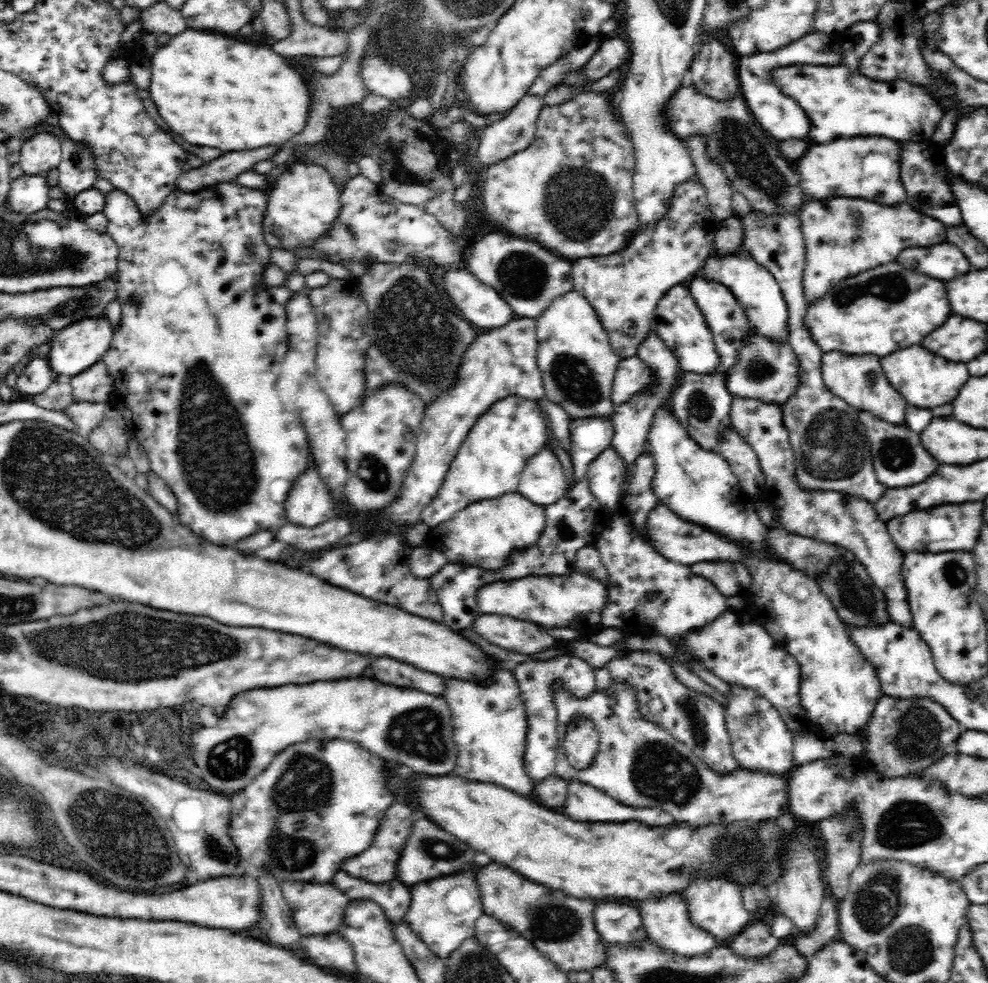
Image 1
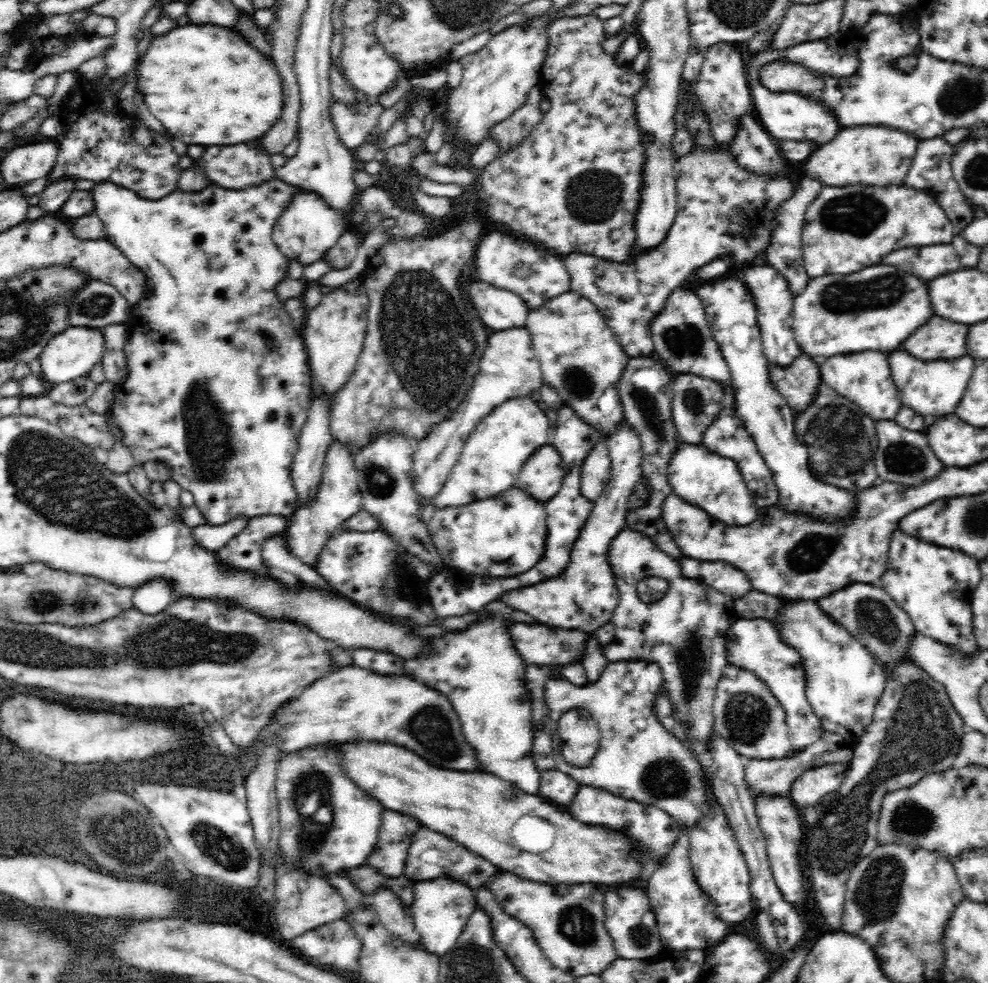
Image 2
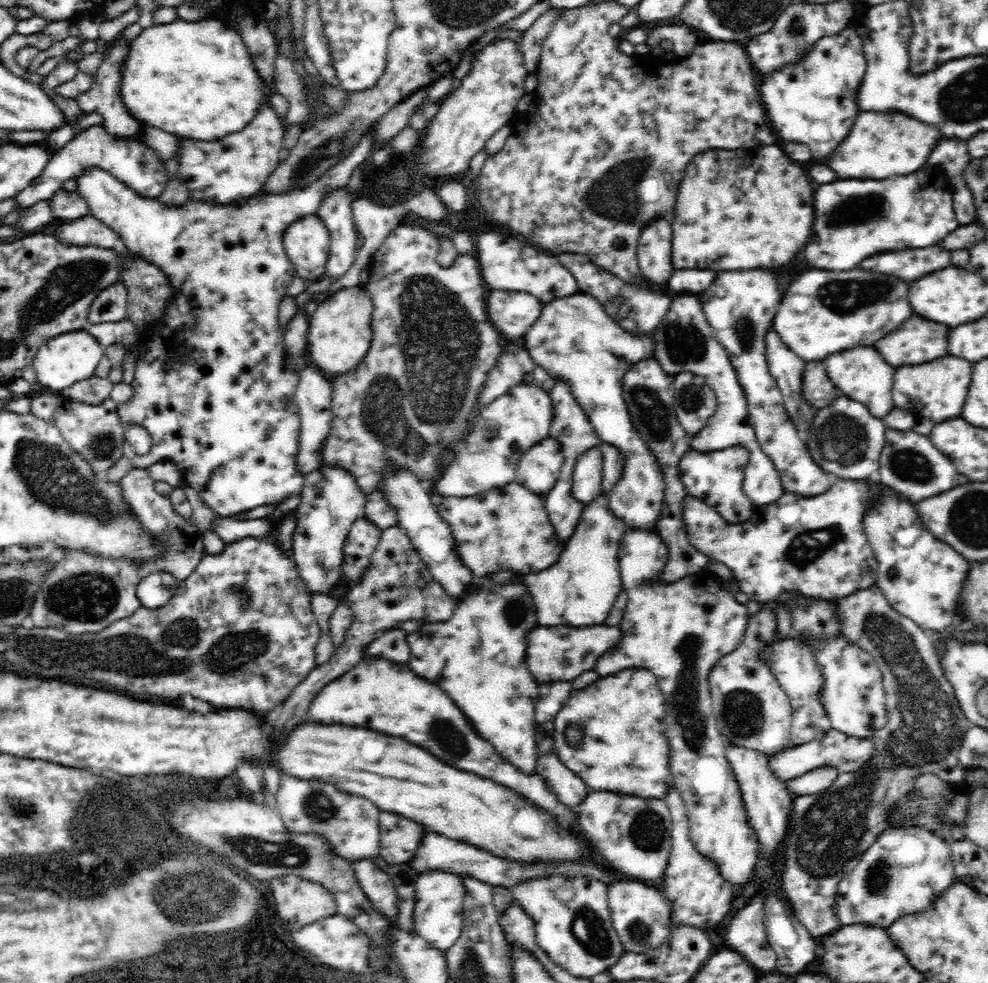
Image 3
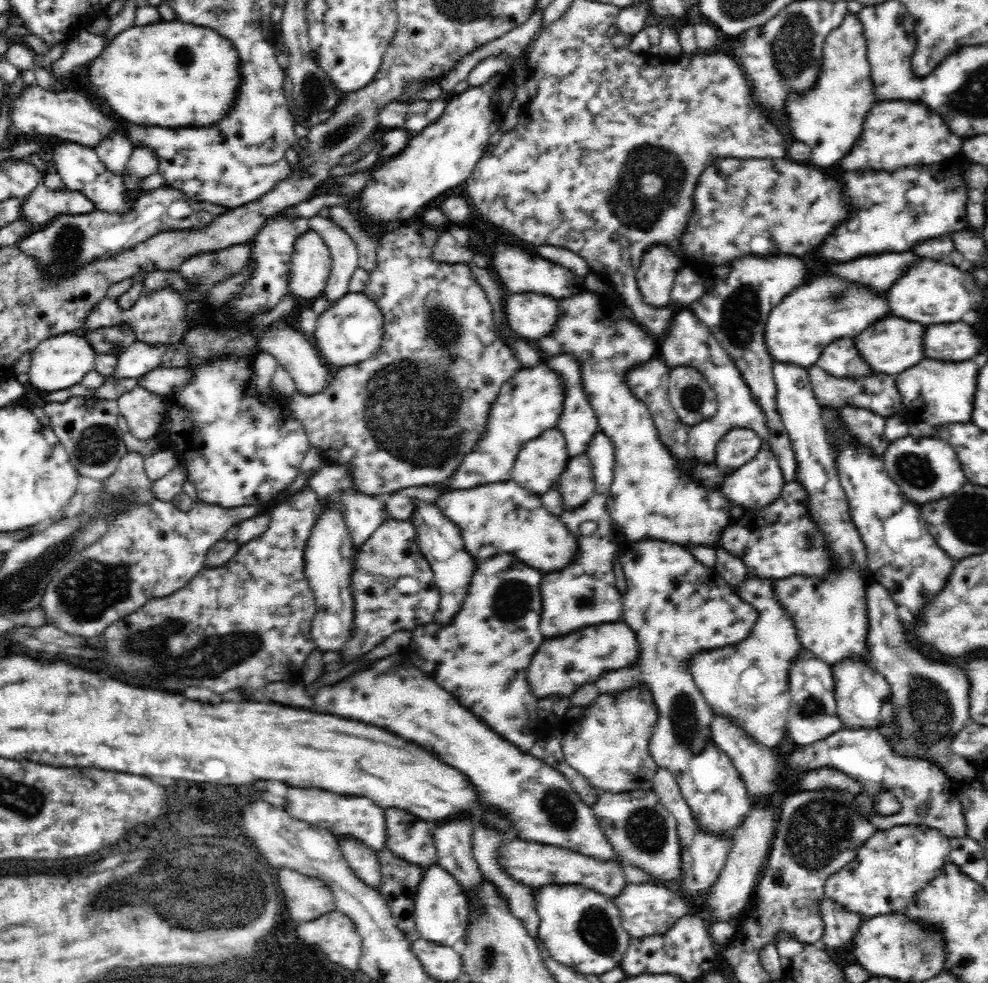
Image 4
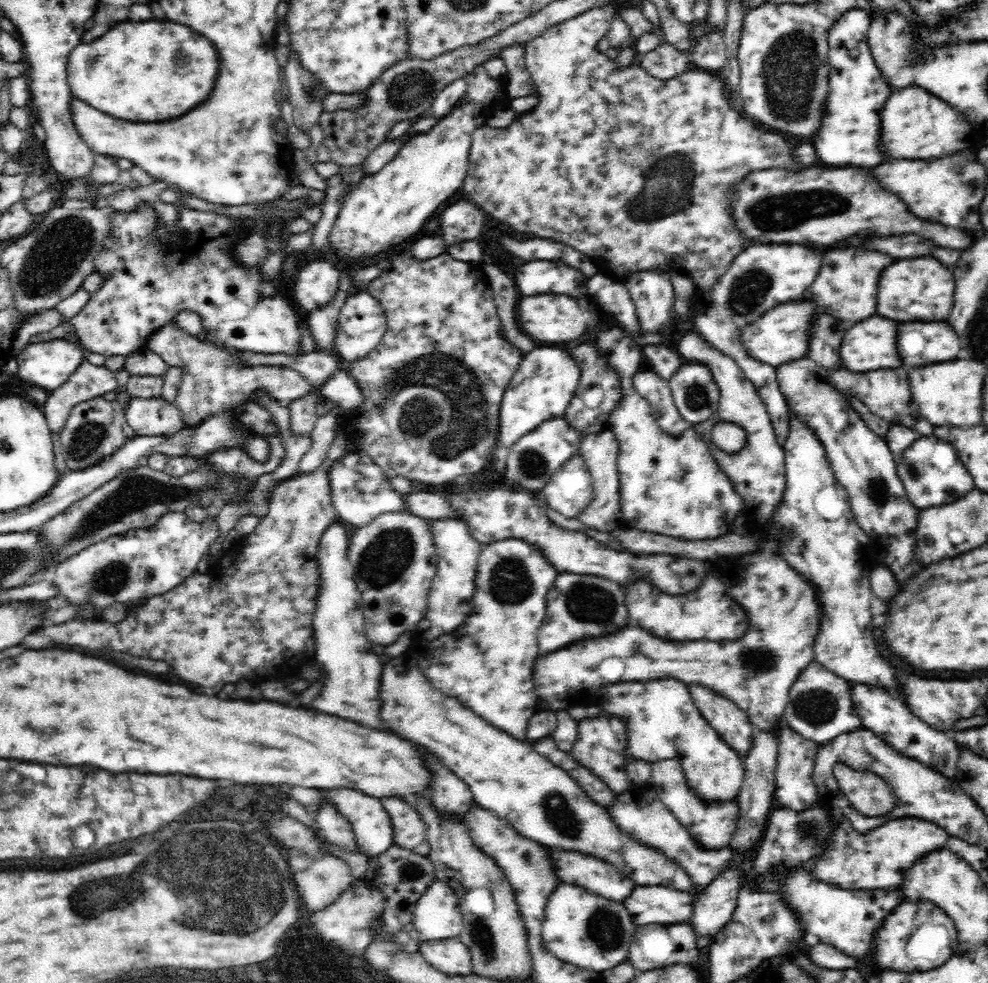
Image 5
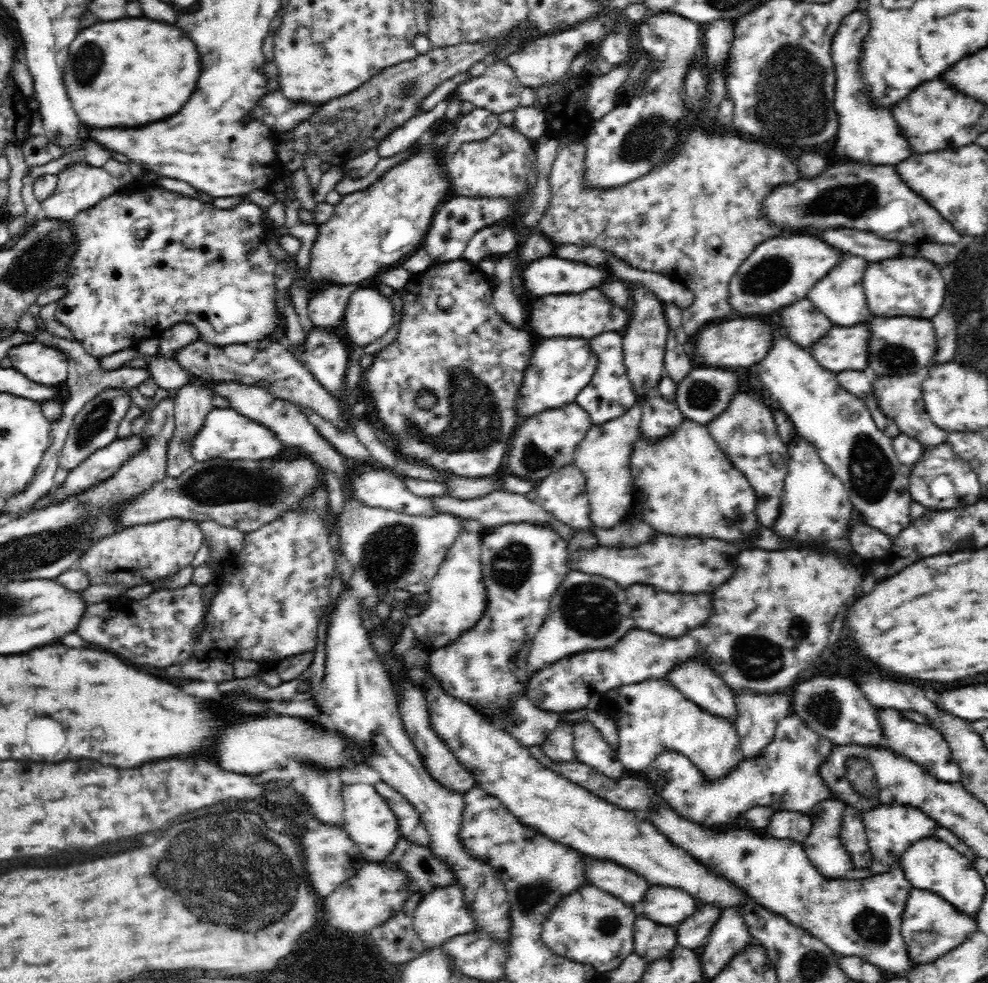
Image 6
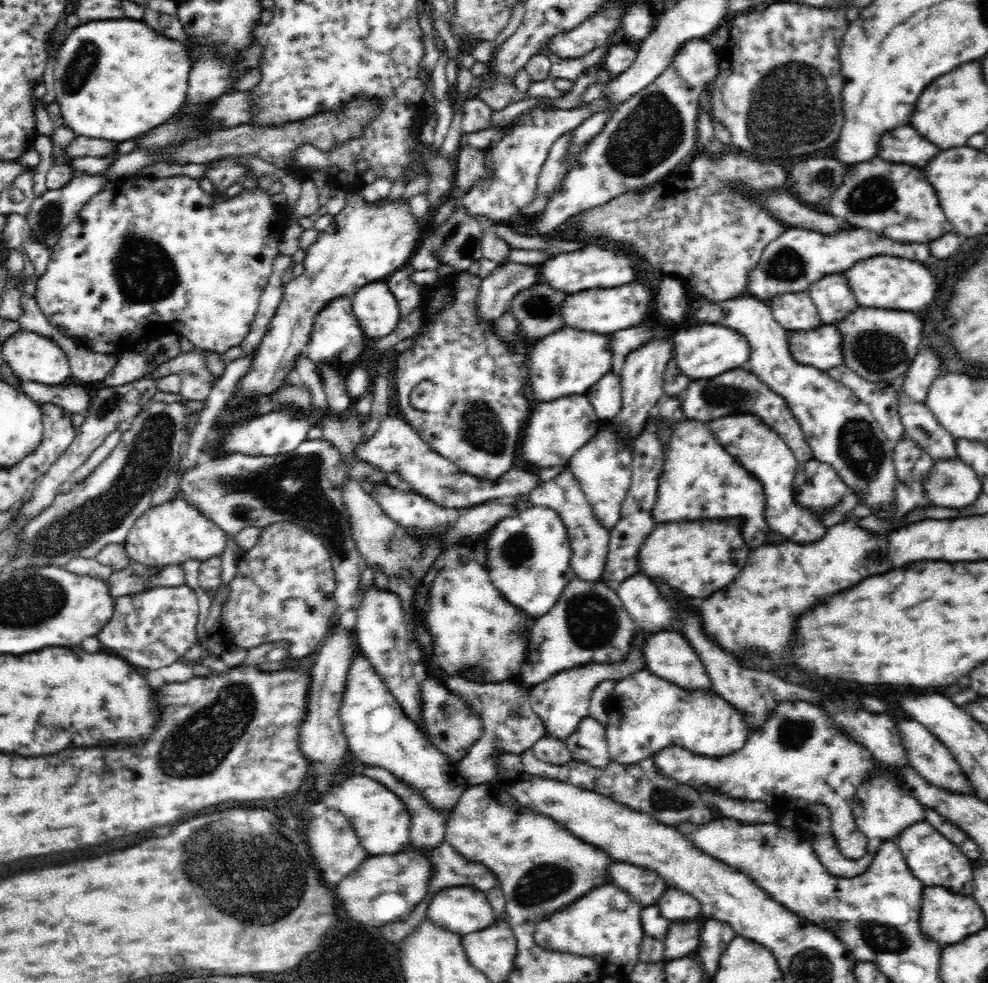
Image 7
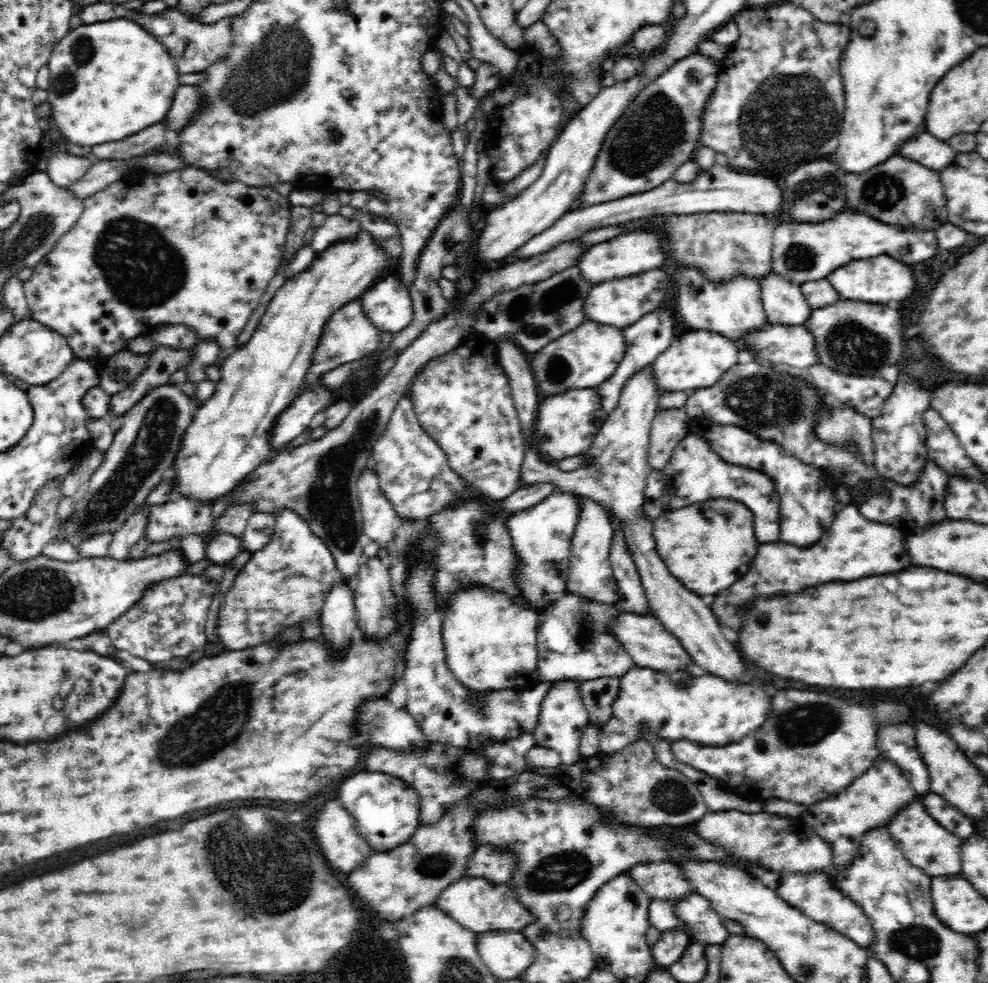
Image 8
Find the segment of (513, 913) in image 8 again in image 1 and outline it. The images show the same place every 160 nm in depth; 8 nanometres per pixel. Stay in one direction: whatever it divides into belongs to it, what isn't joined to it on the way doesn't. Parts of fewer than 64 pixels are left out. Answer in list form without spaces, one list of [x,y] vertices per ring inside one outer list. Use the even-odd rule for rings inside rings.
[[[477,863],[466,870],[410,886],[411,902],[404,922],[442,960],[450,958],[462,942],[474,937],[476,922],[485,915],[478,890],[479,877],[480,865]]]

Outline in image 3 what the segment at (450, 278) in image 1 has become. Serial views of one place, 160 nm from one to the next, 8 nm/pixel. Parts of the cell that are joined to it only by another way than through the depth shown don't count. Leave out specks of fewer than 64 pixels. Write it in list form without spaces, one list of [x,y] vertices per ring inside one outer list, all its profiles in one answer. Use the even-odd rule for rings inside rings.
[[[492,292],[486,306],[490,306],[487,310],[494,328],[516,338],[528,332],[542,310],[542,302],[530,294],[506,296],[502,292]]]

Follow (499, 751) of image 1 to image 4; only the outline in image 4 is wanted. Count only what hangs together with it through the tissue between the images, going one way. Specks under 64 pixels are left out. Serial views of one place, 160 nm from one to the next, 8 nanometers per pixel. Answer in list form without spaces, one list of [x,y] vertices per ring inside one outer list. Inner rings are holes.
[[[504,553],[484,559],[477,565],[471,579],[470,592],[454,618],[446,624],[434,622],[412,629],[411,642],[403,653],[407,662],[417,666],[427,677],[434,678],[482,723],[486,723],[502,739],[514,743],[524,753],[530,752],[538,740],[536,708],[539,697],[532,692],[526,678],[526,668],[544,640],[543,634],[540,634],[540,580],[542,572],[528,568],[512,554]]]

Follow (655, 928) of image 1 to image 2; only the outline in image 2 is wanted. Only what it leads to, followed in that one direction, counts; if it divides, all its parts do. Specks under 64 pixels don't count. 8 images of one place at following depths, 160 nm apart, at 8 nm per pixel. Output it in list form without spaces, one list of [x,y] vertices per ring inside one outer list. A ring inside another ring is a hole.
[[[685,828],[672,845],[670,854],[667,854],[656,866],[658,870],[651,870],[652,876],[648,878],[646,896],[650,901],[650,907],[655,915],[658,933],[661,937],[663,950],[672,949],[680,952],[688,950],[707,950],[716,947],[726,936],[724,922],[715,916],[714,903],[700,891],[698,883],[694,881],[689,855],[689,837]]]

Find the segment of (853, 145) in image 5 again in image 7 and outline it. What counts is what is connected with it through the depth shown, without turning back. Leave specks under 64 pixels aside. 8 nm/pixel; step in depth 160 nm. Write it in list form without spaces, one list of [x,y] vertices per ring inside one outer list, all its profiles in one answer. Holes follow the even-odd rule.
[[[902,126],[898,130],[890,130],[886,138],[878,140],[876,157],[889,163],[906,163],[924,166],[940,152],[938,146],[932,146],[926,138],[922,138],[914,128]]]

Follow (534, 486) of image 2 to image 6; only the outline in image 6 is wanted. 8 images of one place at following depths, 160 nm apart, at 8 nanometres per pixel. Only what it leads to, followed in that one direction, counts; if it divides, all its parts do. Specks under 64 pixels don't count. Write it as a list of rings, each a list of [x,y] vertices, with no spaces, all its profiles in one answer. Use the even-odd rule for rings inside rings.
[[[575,402],[524,420],[515,430],[509,445],[510,452],[506,456],[510,475],[538,484],[557,469],[572,465],[576,448],[592,425],[590,415]]]

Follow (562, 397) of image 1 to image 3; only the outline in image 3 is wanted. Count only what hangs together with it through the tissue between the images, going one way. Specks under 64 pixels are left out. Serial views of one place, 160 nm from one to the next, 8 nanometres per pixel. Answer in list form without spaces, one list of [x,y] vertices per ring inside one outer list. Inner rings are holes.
[[[580,292],[571,294],[568,298],[558,298],[550,301],[544,306],[542,314],[534,320],[534,328],[528,330],[528,334],[522,337],[525,347],[534,359],[534,362],[548,371],[550,377],[555,381],[562,379],[570,393],[574,395],[578,404],[590,419],[596,435],[601,443],[613,445],[622,451],[626,457],[626,468],[622,480],[613,488],[610,496],[610,510],[620,520],[623,520],[630,529],[646,529],[654,531],[656,518],[661,514],[664,501],[664,482],[661,475],[661,465],[657,458],[646,447],[644,440],[639,436],[638,431],[632,426],[632,419],[628,413],[626,401],[622,397],[622,380],[629,366],[636,362],[653,357],[653,337],[648,335],[630,335],[624,331],[614,319],[606,313],[602,303],[588,293]]]

